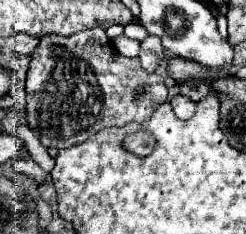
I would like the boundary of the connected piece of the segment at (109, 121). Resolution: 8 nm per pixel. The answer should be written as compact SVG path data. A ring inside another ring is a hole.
M88 29L80 31L70 37L58 37L50 35L48 39L40 39L38 49L32 55L32 63L26 77L26 101L28 101L28 125L30 129L42 139L46 147L54 149L66 149L72 145L82 143L88 139L94 131L100 131L104 127L122 127L126 123L142 123L152 115L152 111L168 97L168 89L160 75L148 73L142 69L140 59L128 59L120 55L110 39L106 37L104 29ZM142 87L144 93L136 95L136 89Z

